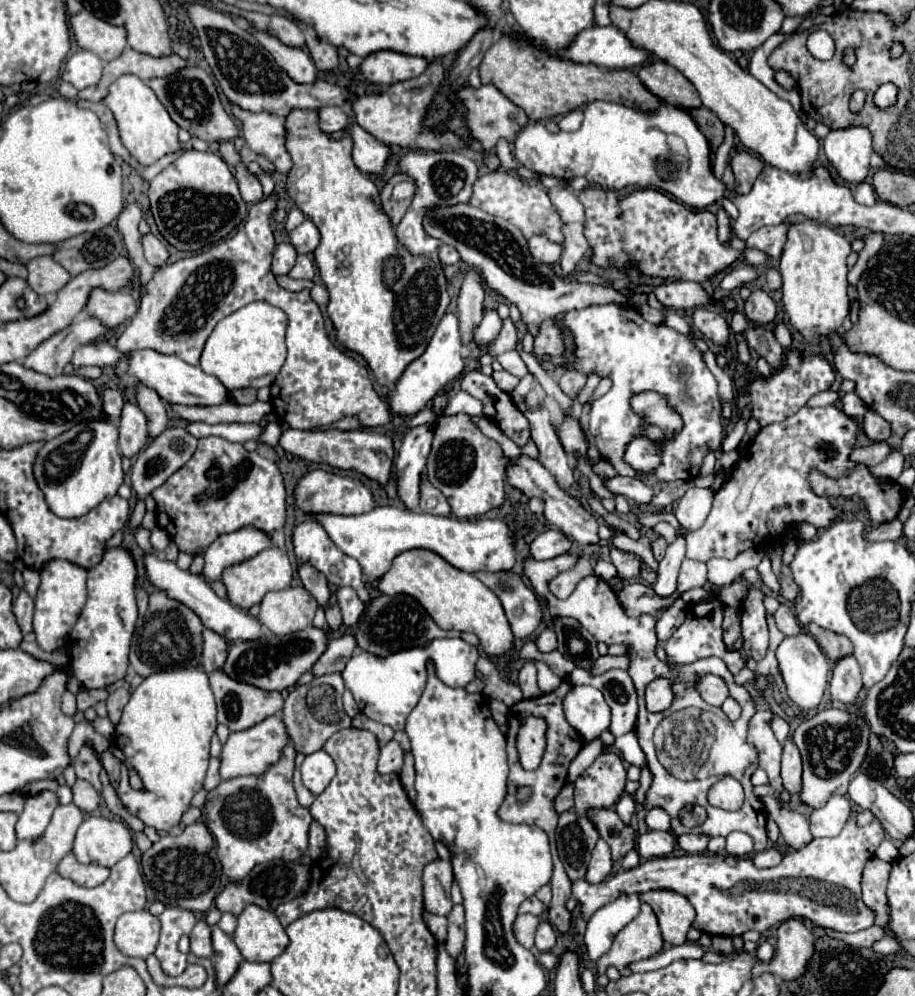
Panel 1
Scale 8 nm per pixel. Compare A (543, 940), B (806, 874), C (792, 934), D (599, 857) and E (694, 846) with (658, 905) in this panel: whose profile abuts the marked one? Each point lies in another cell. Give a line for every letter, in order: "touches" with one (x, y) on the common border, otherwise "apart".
A: apart
B: touches (679, 894)
C: apart
D: apart
E: apart

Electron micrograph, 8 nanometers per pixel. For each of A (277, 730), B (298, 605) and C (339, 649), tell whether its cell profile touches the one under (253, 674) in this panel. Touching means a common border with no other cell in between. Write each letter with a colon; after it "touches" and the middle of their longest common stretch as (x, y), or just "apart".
A: apart
B: touches (289, 633)
C: touches (323, 652)

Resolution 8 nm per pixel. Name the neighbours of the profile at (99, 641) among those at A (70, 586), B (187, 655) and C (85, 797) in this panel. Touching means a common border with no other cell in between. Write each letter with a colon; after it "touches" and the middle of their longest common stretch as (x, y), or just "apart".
A: touches (81, 609)
B: touches (131, 642)
C: apart

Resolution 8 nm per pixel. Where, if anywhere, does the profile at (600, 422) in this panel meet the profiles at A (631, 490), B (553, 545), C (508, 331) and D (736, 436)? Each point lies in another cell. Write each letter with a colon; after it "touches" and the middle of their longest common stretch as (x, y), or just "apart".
A: touches (626, 475)
B: apart
C: apart
D: touches (722, 440)

